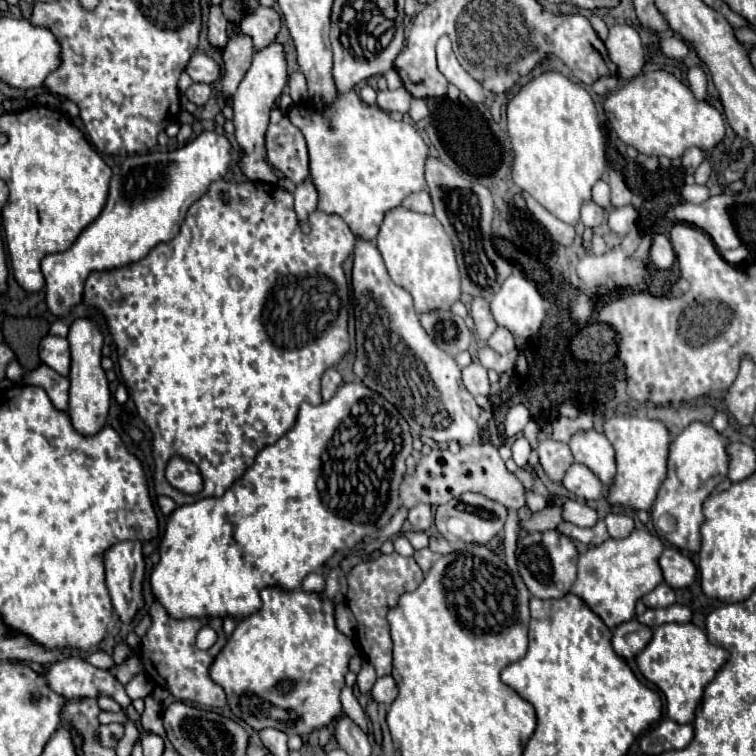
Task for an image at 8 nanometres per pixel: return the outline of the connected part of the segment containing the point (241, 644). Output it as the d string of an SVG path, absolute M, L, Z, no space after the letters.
M266 587L262 593L262 609L244 617L228 643L210 667L210 677L228 697L228 707L234 717L260 731L274 727L286 735L308 735L314 729L330 725L340 713L340 691L348 673L350 659L358 653L356 645L336 629L335 603L317 592L284 591L282 587Z

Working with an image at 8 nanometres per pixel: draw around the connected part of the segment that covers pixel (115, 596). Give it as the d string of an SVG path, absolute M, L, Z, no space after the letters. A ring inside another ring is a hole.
M122 541L110 547L104 555L106 585L112 605L122 623L130 623L144 607L144 555L138 541Z

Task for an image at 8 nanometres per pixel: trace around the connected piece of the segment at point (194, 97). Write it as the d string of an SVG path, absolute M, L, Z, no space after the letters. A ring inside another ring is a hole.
M192 83L186 91L186 97L196 103L198 107L202 107L210 97L212 97L212 87L210 85L204 85L204 83Z

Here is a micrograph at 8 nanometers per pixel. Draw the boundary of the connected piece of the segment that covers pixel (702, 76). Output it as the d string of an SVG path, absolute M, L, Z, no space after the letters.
M692 67L688 71L688 83L690 83L690 89L696 99L706 97L706 73L702 67Z

